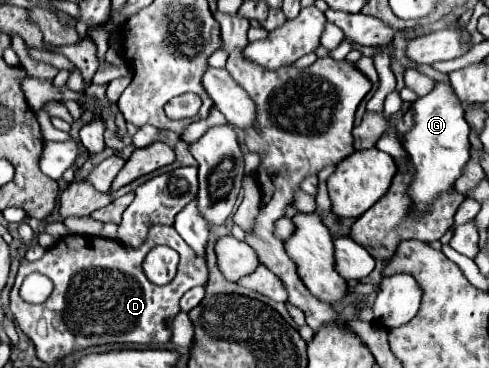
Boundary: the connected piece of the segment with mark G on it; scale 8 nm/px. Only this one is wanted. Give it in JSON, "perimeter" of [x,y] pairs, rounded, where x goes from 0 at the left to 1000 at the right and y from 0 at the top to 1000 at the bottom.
{"perimeter":[[[894,223],[894,239],[885,239],[873,261],[865,261],[861,272],[853,272],[845,283],[845,299],[849,299],[849,315],[845,315],[849,337],[824,370],[824,397],[828,397],[828,408],[836,418],[836,440],[845,451],[845,484],[840,484],[836,511],[832,511],[832,533],[840,543],[840,554],[836,554],[836,592],[840,598],[857,598],[861,587],[869,587],[881,571],[885,549],[902,527],[918,522],[930,505],[930,495],[947,478],[951,446],[959,440],[959,353],[963,348],[959,348],[959,337],[951,326],[951,304],[943,293],[943,283],[939,283],[926,239],[914,234],[914,228],[902,228],[902,223]]]}

